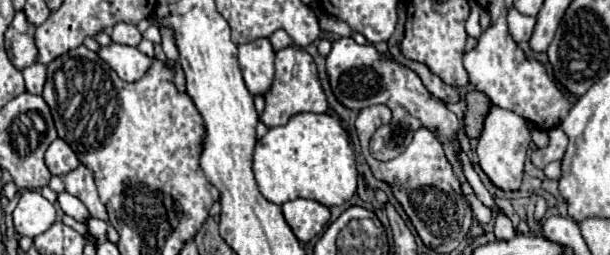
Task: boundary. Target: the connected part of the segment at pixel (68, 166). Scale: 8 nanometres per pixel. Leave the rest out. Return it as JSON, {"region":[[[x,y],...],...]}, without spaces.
{"region":[[[55,139],[47,153],[45,153],[45,163],[49,167],[49,171],[53,175],[67,175],[69,171],[77,169],[79,167],[79,159],[77,155],[73,153],[73,149],[63,141],[63,139]]]}

